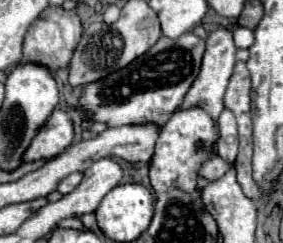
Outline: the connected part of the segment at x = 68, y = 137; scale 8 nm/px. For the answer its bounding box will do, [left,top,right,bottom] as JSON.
[21,109,73,161]

